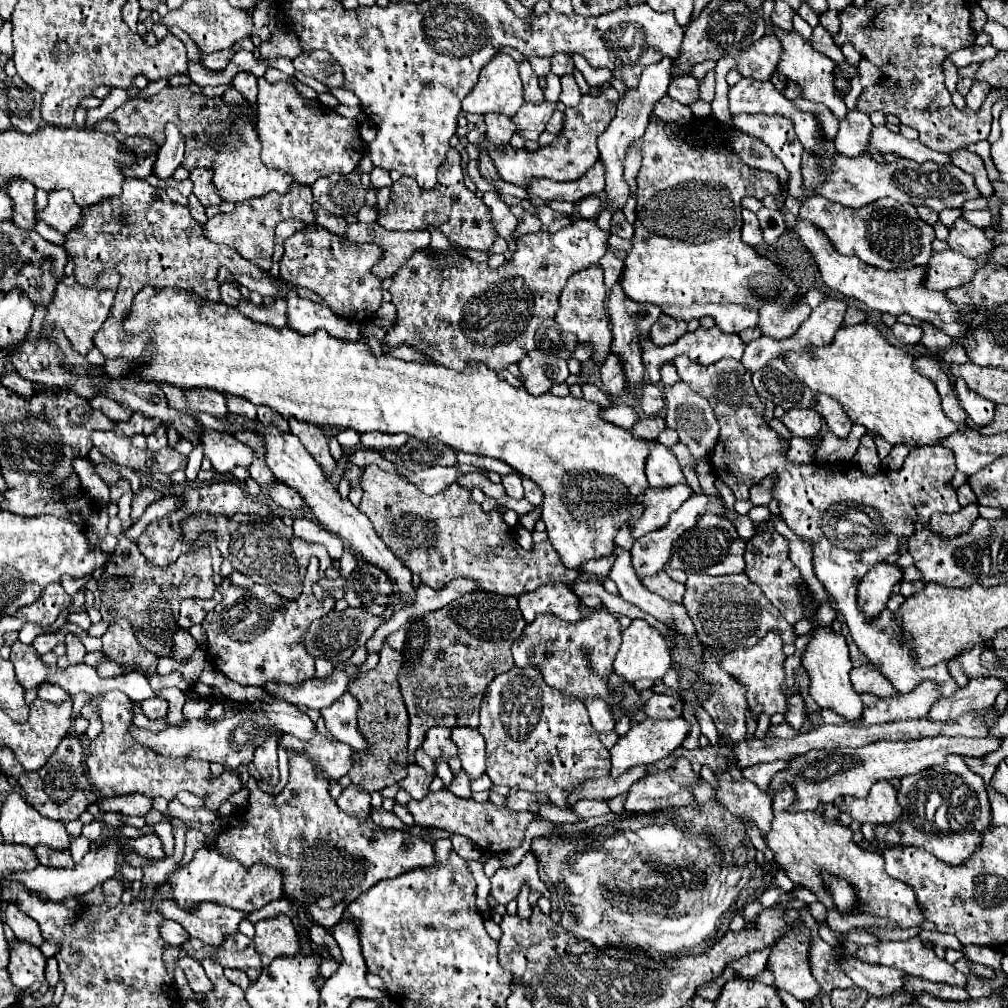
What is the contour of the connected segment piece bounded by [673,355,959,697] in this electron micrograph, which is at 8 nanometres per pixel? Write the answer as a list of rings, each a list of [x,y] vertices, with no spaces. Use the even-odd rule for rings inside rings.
[[[681,355],[673,361],[677,367],[677,373],[681,375],[681,381],[685,381],[697,395],[705,397],[709,405],[713,405],[713,411],[717,413],[719,423],[719,439],[717,445],[709,457],[709,463],[713,467],[713,473],[717,479],[727,485],[735,499],[749,499],[749,489],[753,485],[759,485],[763,477],[773,479],[773,497],[779,501],[783,521],[803,539],[807,539],[813,547],[813,567],[817,579],[823,583],[827,593],[833,597],[837,611],[843,615],[853,641],[859,645],[859,649],[869,657],[871,663],[879,665],[883,675],[895,685],[899,693],[913,691],[919,683],[925,679],[935,679],[941,683],[943,697],[949,697],[957,683],[947,671],[947,663],[935,665],[935,667],[921,667],[915,657],[909,653],[909,647],[901,637],[893,631],[891,621],[893,613],[885,609],[877,619],[867,621],[863,613],[857,609],[857,585],[861,581],[861,575],[865,575],[869,569],[873,569],[875,563],[883,561],[891,553],[899,553],[901,541],[907,541],[915,533],[915,523],[929,523],[929,517],[937,511],[941,513],[953,513],[959,509],[957,495],[951,489],[949,481],[953,477],[955,469],[955,457],[953,453],[943,445],[933,447],[913,447],[909,457],[905,459],[903,467],[899,471],[887,471],[881,469],[875,475],[865,475],[861,469],[857,469],[853,463],[795,463],[787,459],[789,443],[783,441],[779,433],[775,433],[763,419],[763,403],[751,383],[751,373],[743,369],[743,365],[735,359],[721,359],[709,367],[699,365],[691,361],[689,357]]]

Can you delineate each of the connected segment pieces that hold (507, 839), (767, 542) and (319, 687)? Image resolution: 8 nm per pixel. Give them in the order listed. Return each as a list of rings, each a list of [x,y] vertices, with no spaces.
[[[447,789],[429,793],[421,801],[411,799],[407,803],[407,811],[413,815],[417,825],[431,825],[437,829],[447,829],[451,833],[461,833],[461,835],[469,837],[481,851],[491,853],[491,855],[517,849],[519,843],[523,843],[521,831],[525,833],[529,821],[535,819],[535,815],[529,811],[509,811],[507,807],[497,807],[493,803],[475,803],[473,799],[457,797]]]
[[[757,533],[745,545],[745,563],[747,563],[745,573],[749,575],[749,579],[761,587],[763,595],[783,613],[783,617],[791,625],[805,619],[807,611],[813,613],[813,609],[805,607],[801,601],[803,593],[799,591],[799,585],[803,579],[799,569],[789,559],[789,541],[785,537],[781,537],[779,533],[763,533],[763,535]]]
[[[335,669],[325,679],[309,679],[309,681],[303,681],[301,685],[269,683],[269,685],[263,685],[263,689],[277,699],[285,699],[293,705],[305,705],[309,709],[321,711],[329,707],[333,701],[337,701],[345,693],[347,683],[353,679],[355,677],[349,677],[345,669]]]

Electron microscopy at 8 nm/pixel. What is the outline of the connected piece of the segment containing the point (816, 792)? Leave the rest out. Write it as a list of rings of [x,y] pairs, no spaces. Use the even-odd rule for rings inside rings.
[[[923,737],[915,741],[875,741],[857,749],[851,747],[839,747],[839,749],[813,749],[797,759],[791,761],[789,767],[779,771],[771,785],[769,793],[775,793],[775,789],[781,789],[781,785],[789,783],[797,789],[797,801],[791,809],[795,811],[813,811],[817,805],[833,803],[839,795],[853,795],[853,797],[865,797],[875,781],[891,781],[901,779],[905,775],[915,775],[923,769],[945,765],[947,755],[961,755],[961,757],[985,757],[1001,747],[1001,737]]]

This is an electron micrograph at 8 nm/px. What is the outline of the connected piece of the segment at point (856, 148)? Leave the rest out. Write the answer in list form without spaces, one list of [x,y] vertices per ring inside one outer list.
[[[849,111],[845,121],[839,121],[839,133],[835,137],[837,151],[847,157],[863,153],[867,149],[867,139],[873,129],[873,123],[863,111]]]

